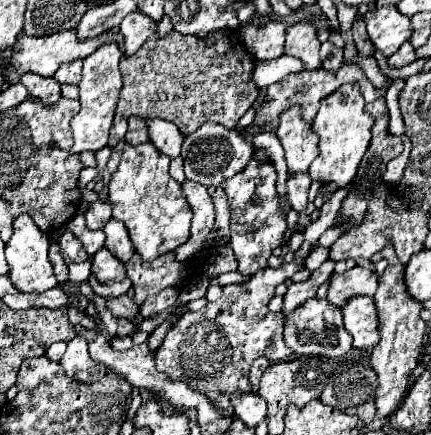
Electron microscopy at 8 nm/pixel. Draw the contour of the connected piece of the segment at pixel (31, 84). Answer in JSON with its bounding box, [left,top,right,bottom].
[20,72,60,106]

